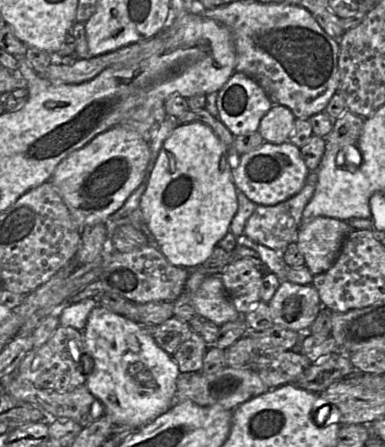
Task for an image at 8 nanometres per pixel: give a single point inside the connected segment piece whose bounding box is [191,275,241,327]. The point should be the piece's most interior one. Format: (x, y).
(210, 301)

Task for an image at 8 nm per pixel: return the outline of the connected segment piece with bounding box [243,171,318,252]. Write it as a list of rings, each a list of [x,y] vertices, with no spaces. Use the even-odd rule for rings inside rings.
[[[310,171],[304,187],[296,195],[274,206],[257,205],[245,224],[243,234],[252,241],[277,252],[282,252],[289,244],[296,243],[298,230],[302,225],[302,214],[314,194],[317,179],[317,173]]]

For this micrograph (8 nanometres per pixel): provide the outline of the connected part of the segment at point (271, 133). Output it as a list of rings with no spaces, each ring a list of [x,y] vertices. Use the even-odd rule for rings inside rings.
[[[274,104],[260,121],[258,132],[265,142],[288,142],[295,130],[296,117],[286,106]]]

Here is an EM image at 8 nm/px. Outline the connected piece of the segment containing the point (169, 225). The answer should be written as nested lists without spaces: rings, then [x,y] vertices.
[[[202,122],[177,123],[171,135],[164,141],[149,177],[146,190],[142,195],[139,211],[144,223],[154,236],[155,245],[172,265],[183,268],[196,268],[211,257],[216,244],[229,232],[232,219],[238,210],[237,188],[232,177],[232,158],[237,158],[237,155],[232,149],[227,148],[208,125]]]

